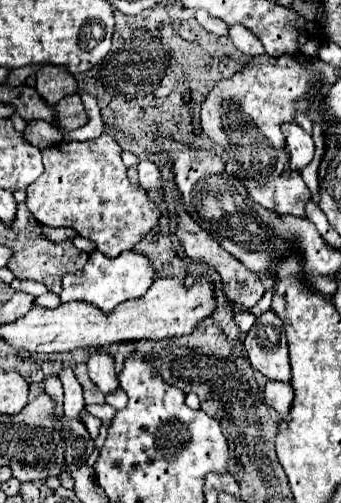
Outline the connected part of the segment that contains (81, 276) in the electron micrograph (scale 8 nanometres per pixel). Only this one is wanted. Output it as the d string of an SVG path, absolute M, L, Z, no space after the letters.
M93 250L83 270L63 276L59 298L63 304L75 302L75 300L91 302L105 314L111 314L115 306L119 306L121 302L143 296L153 284L153 278L155 278L153 268L149 266L147 258L139 252L127 250L127 252L121 252L117 258L109 258L109 256L103 256L103 252Z

